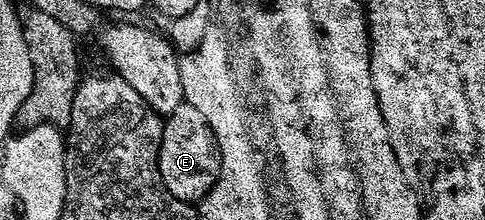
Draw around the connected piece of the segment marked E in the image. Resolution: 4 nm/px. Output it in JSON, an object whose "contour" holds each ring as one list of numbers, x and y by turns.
{"contour":[[180,102,164,121,159,146,159,176,163,186,175,199,196,204,208,194,219,174,219,150,205,117,194,105]]}

